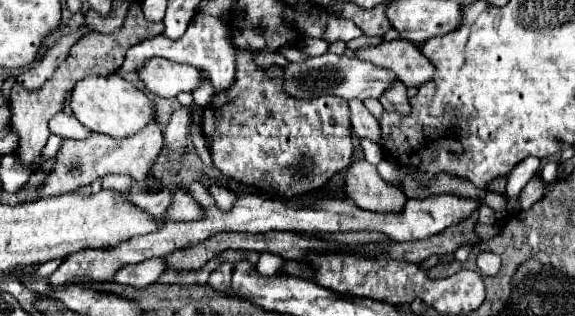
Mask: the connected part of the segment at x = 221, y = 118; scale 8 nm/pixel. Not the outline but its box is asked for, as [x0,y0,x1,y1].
[202,50,354,199]

